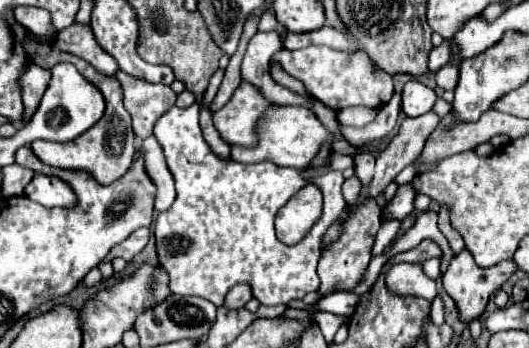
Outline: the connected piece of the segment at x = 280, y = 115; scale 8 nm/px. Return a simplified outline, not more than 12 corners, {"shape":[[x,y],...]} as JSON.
{"shape":[[272,104],[256,124],[256,146],[232,160],[302,168],[330,132],[302,106]]}

